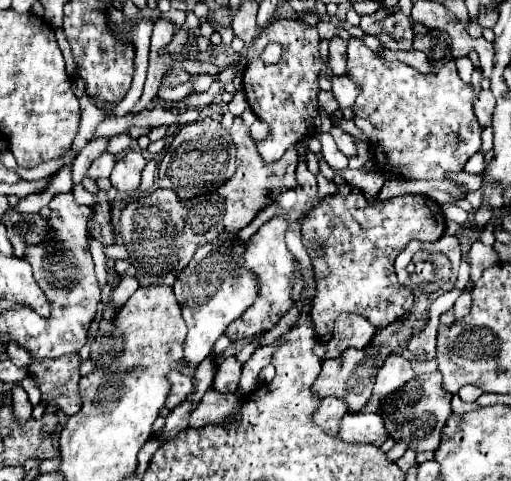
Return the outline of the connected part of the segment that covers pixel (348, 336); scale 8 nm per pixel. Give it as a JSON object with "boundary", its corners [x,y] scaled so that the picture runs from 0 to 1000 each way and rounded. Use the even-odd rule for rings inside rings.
{"boundary":[[[667,655],[656,667],[656,696],[644,709],[644,726],[636,734],[636,746],[644,742],[663,742],[675,721],[714,721],[718,709],[734,696],[734,680],[703,655]]]}

